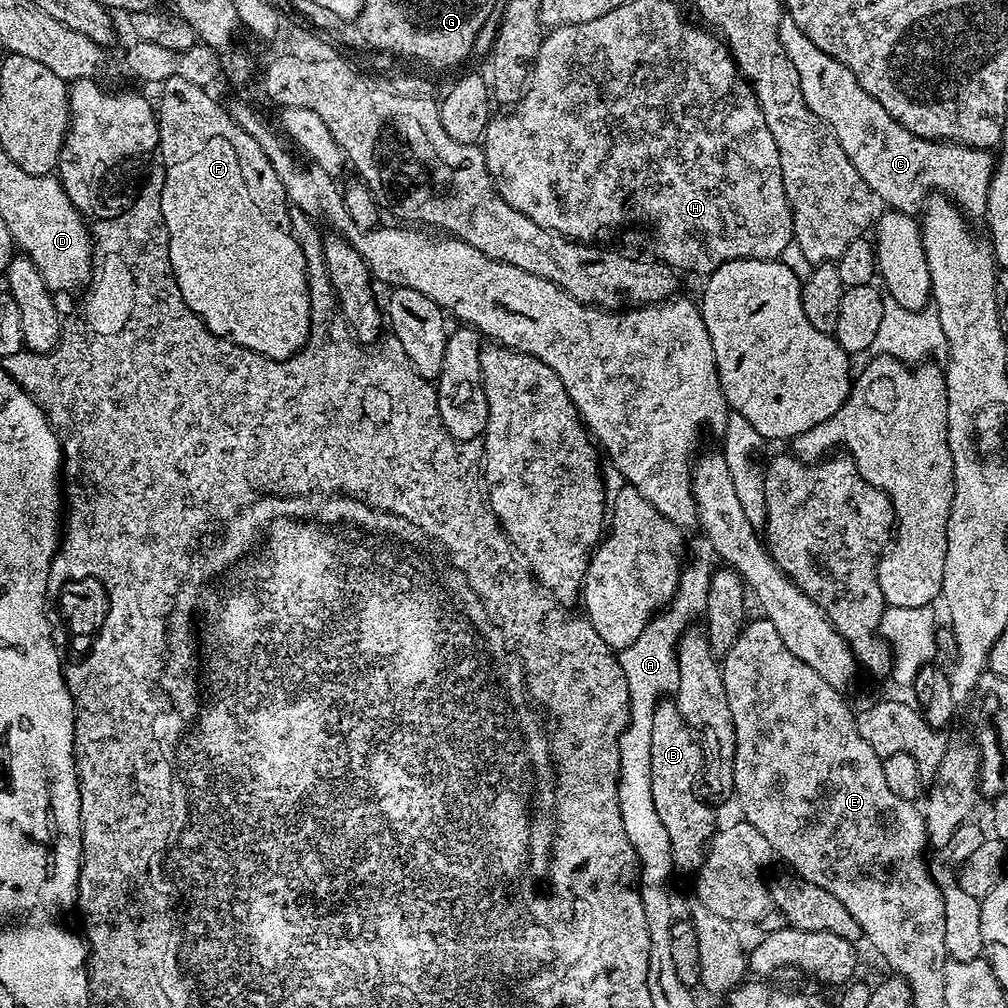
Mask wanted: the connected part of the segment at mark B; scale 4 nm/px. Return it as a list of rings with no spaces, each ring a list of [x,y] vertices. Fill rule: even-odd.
[[[661,699],[654,710],[654,731],[650,733],[650,794],[654,794],[658,818],[662,818],[662,826],[670,834],[672,863],[677,869],[685,868],[689,874],[703,864],[708,845],[718,831],[711,806],[696,797],[696,783],[701,783],[705,767],[705,749],[682,718],[675,699]]]

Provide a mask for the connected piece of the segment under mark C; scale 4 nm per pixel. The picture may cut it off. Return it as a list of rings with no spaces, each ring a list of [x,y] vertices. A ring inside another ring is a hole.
[[[781,15],[778,24],[778,38],[790,58],[794,62],[794,70],[798,70],[798,82],[802,86],[802,98],[806,98],[806,106],[826,125],[838,138],[842,150],[846,150],[846,158],[854,162],[854,170],[862,174],[866,186],[872,191],[873,197],[880,200],[891,211],[916,214],[929,196],[943,194],[957,205],[961,212],[969,218],[983,217],[988,211],[988,191],[994,171],[994,156],[991,151],[983,148],[967,148],[965,144],[953,144],[942,140],[927,140],[906,130],[854,78],[854,74],[844,64],[840,64],[833,56],[818,50],[802,30],[788,15]]]

